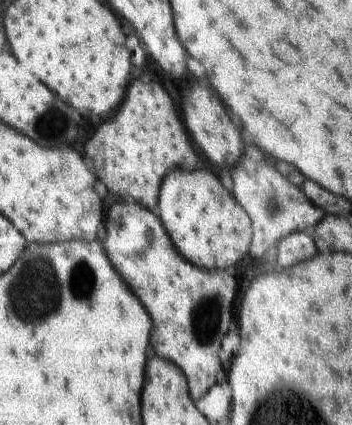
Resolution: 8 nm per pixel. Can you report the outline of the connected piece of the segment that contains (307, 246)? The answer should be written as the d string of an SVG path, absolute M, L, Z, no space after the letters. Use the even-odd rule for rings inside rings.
M294 232L281 239L276 246L278 248L278 261L280 268L286 269L306 260L317 257L319 251L314 238L309 232Z

